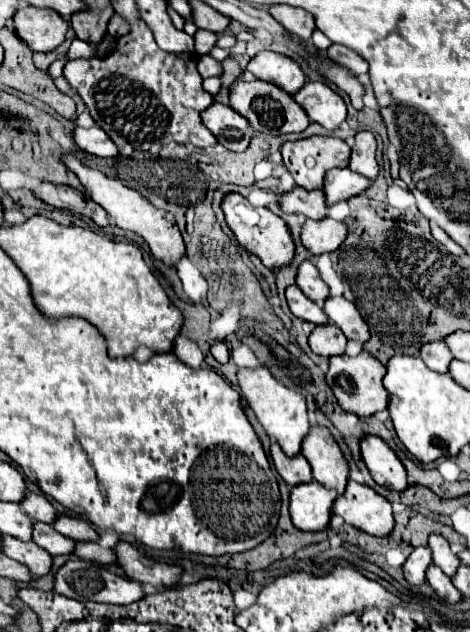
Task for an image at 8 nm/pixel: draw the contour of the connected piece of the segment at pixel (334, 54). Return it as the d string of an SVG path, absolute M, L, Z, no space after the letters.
M332 44L326 54L330 54L330 58L334 58L334 62L338 62L338 66L346 66L346 70L354 70L354 74L364 74L368 72L368 62L358 56L354 50L342 46L342 44Z

